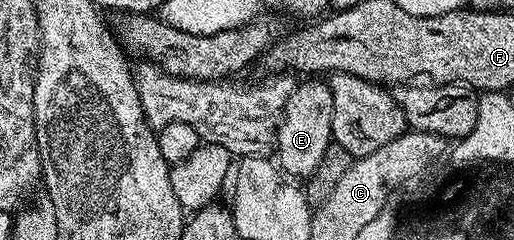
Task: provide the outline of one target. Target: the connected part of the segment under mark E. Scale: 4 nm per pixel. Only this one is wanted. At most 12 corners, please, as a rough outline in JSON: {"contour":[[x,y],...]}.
{"contour":[[304,78],[274,128],[280,172],[306,178],[332,139],[332,92]]}

